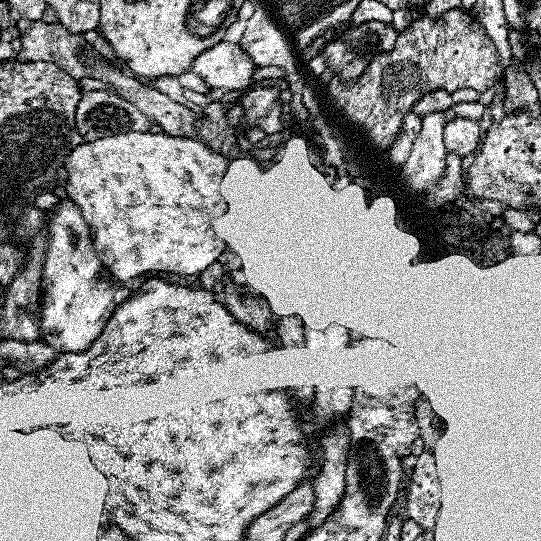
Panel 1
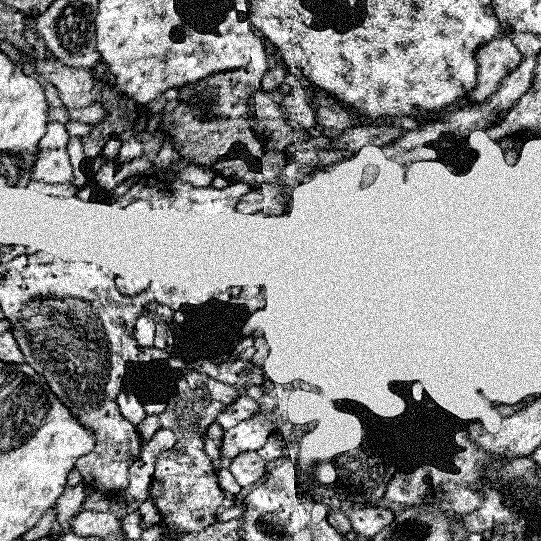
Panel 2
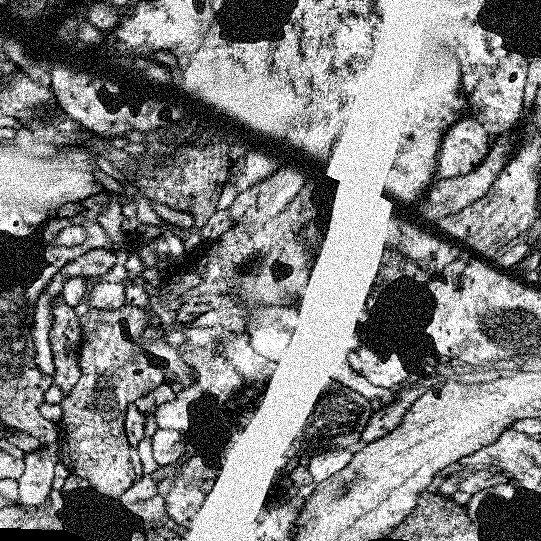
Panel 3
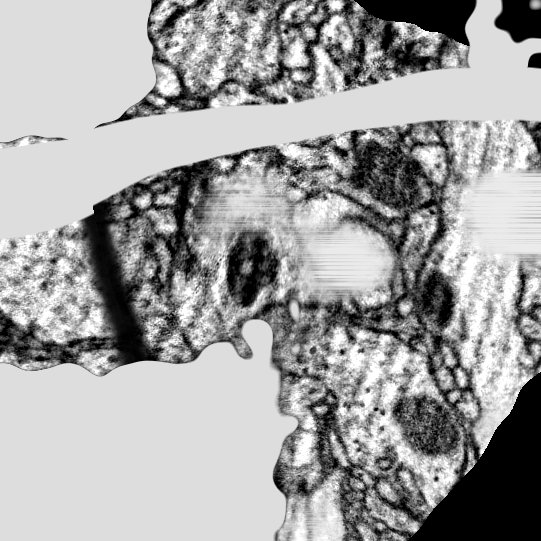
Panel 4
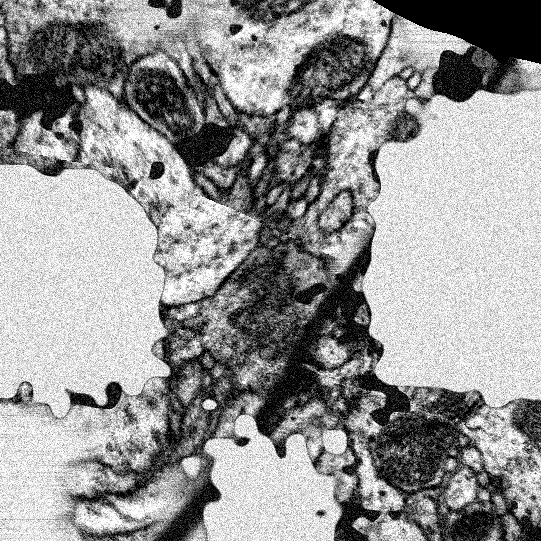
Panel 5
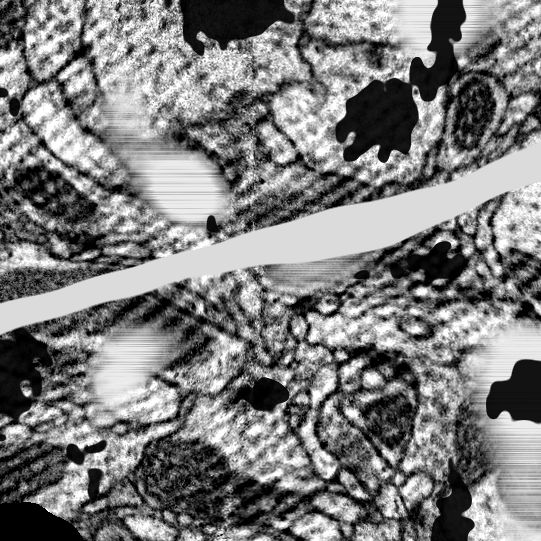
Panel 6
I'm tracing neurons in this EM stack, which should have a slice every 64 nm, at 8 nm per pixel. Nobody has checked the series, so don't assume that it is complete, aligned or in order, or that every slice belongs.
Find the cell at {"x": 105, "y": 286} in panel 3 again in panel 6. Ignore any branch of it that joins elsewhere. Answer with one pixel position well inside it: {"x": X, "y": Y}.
{"x": 373, "y": 379}

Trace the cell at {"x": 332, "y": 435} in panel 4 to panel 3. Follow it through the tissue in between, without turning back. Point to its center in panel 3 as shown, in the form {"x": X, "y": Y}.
{"x": 512, "y": 258}

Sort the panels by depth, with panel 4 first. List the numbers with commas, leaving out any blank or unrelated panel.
4, 3, 1, 2, 5, 6

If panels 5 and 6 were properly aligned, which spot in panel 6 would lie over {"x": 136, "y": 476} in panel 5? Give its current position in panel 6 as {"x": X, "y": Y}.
{"x": 102, "y": 134}

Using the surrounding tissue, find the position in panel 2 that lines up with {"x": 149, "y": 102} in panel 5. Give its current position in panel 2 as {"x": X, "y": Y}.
{"x": 83, "y": 14}

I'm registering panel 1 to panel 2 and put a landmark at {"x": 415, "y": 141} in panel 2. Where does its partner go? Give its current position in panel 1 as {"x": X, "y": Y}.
{"x": 321, "y": 422}

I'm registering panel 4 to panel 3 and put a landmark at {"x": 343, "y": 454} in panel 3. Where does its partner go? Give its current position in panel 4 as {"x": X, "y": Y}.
{"x": 435, "y": 177}

